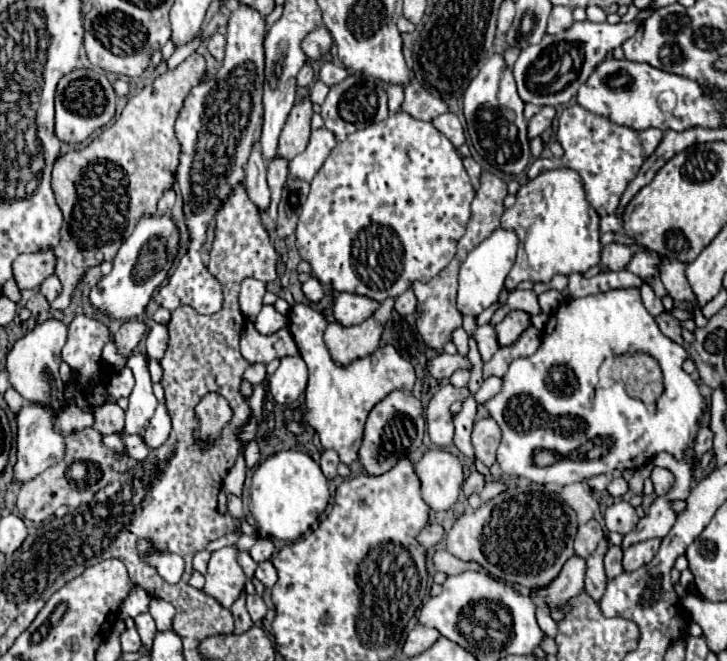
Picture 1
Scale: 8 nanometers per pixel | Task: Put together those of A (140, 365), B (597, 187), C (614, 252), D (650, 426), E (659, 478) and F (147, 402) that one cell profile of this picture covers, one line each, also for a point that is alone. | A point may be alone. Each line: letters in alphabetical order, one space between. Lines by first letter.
A F
B
C
D
E

